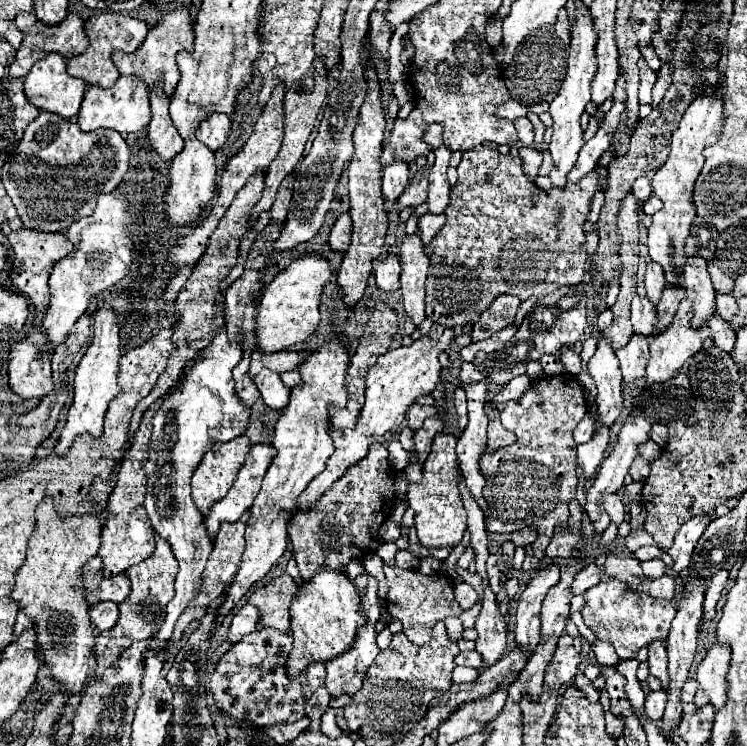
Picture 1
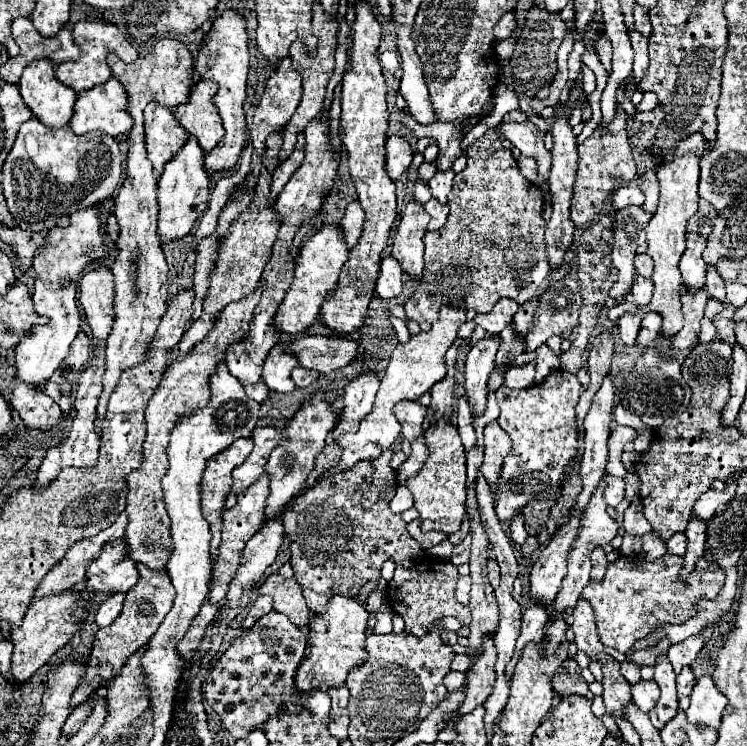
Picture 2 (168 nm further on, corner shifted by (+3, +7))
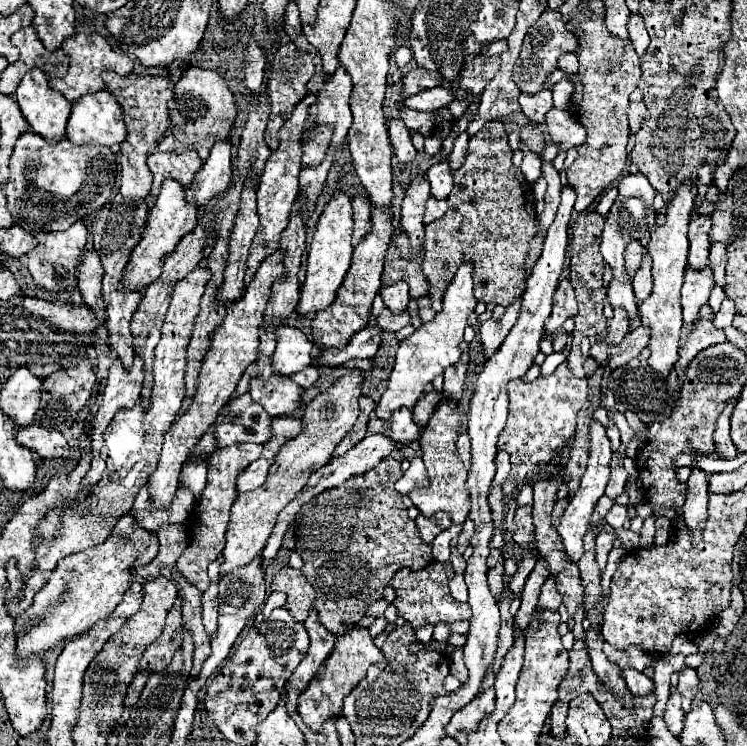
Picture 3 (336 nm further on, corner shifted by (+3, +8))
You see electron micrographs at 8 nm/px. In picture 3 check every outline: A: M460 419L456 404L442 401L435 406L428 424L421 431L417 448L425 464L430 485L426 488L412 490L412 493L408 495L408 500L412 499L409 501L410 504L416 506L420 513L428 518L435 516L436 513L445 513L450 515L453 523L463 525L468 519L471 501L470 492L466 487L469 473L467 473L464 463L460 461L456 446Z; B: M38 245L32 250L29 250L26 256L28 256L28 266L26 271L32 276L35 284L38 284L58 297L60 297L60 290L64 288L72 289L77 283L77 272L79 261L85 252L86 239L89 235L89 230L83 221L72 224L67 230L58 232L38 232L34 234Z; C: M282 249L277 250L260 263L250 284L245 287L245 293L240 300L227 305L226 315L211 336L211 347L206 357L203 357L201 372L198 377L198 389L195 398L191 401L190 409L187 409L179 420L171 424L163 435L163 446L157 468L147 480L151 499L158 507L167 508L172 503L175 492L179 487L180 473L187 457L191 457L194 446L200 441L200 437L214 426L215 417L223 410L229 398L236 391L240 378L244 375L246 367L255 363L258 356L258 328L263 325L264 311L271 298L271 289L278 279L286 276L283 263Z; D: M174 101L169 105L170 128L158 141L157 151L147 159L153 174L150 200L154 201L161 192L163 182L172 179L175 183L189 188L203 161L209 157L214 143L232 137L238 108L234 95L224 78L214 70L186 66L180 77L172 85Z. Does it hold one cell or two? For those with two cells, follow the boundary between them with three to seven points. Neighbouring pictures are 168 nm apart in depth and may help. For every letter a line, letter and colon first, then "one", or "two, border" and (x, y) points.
A: one
B: one
C: one
D: two, border (157, 151), (179, 152), (193, 149), (203, 160)

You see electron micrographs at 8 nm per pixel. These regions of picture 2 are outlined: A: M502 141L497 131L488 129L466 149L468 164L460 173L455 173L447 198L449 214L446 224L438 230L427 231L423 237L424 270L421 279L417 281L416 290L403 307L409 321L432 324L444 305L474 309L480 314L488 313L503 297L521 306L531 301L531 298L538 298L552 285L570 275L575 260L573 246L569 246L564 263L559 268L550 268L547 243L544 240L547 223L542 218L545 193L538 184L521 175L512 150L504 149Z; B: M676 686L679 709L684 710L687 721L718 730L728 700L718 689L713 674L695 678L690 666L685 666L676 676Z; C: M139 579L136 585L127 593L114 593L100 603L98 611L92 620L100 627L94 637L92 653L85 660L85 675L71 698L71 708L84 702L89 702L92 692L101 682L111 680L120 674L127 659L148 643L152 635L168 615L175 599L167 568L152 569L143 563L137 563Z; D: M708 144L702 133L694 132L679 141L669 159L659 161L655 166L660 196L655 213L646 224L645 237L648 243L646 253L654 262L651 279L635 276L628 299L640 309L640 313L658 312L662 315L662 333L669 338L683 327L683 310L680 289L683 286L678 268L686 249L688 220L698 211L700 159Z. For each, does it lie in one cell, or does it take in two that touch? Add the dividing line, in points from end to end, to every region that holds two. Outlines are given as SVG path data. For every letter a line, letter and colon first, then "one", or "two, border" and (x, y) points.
A: one
B: two, border (696, 678), (689, 694), (689, 704), (685, 712)
C: two, border (126, 594), (117, 616), (109, 624), (100, 627)
D: two, border (651, 279), (653, 287), (651, 299), (640, 309)

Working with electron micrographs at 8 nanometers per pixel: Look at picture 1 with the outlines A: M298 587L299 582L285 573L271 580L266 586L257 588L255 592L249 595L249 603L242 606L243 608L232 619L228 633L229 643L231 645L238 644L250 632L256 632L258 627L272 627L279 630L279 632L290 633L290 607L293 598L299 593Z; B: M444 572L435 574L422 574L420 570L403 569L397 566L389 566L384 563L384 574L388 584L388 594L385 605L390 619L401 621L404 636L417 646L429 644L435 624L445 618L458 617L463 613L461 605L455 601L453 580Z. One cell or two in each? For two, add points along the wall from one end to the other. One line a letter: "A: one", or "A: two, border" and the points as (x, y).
A: two, border (249, 603), (253, 603), (259, 610), (260, 626)
B: one

